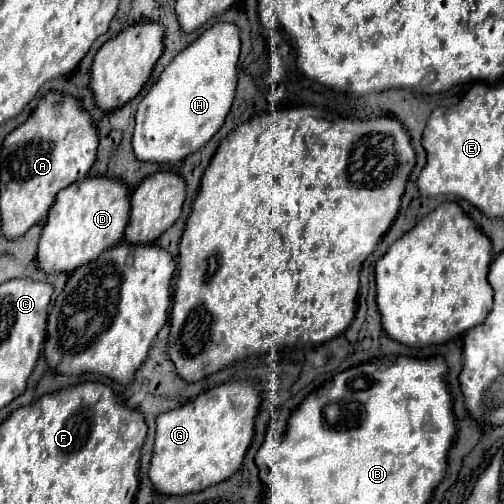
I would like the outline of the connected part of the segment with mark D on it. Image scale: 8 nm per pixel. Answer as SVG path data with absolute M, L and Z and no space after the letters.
M89 177L83 181L77 181L57 193L57 199L53 207L49 209L47 223L43 227L41 239L39 239L39 251L37 251L37 267L43 273L73 273L77 267L97 259L105 249L115 247L123 241L123 231L129 221L129 189L125 183L107 179L107 177Z

